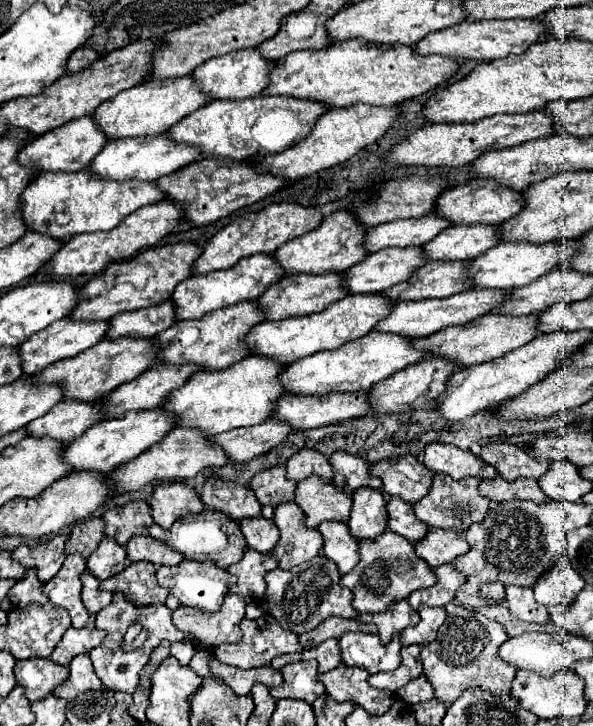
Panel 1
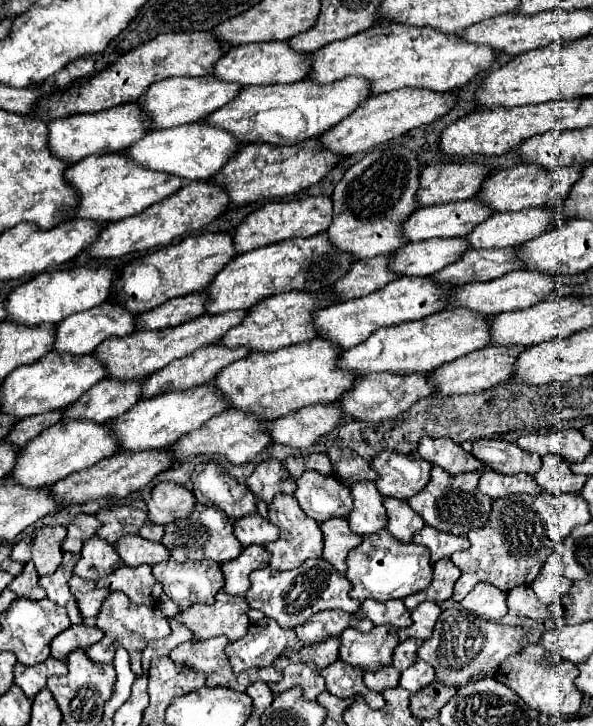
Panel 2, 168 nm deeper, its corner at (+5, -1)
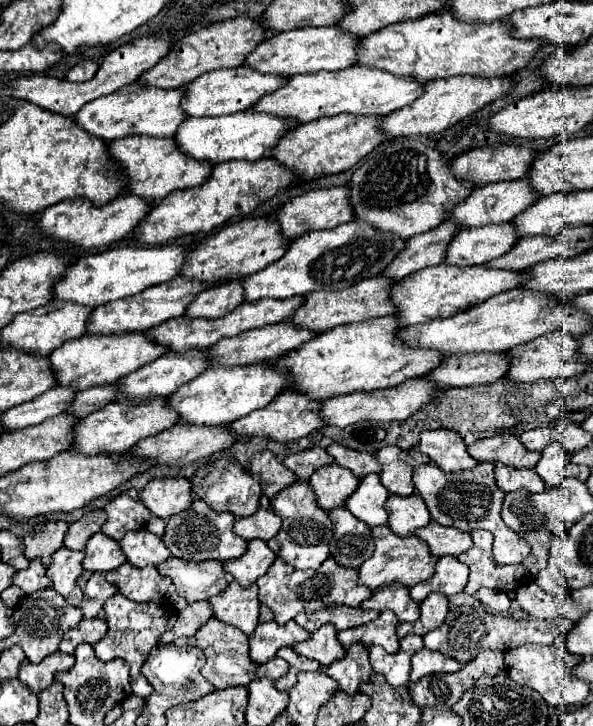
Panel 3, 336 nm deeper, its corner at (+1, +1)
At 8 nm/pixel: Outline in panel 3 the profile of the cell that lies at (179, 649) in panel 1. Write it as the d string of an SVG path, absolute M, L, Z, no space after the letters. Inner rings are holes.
M211 618L205 626L201 626L197 630L195 636L189 638L189 644L197 646L203 650L207 662L203 666L203 676L219 690L223 688L233 688L233 686L249 686L253 680L261 680L261 678L269 678L271 682L283 678L289 670L289 664L281 658L273 658L265 664L253 664L249 658L249 644L247 644L247 636L235 628L235 626L227 626L215 618Z

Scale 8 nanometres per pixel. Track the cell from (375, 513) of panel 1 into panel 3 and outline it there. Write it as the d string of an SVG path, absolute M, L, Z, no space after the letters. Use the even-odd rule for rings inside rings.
M369 474L359 482L359 488L355 494L347 500L347 510L353 512L361 522L365 522L369 528L387 524L387 512L383 508L389 492L381 484L377 474Z

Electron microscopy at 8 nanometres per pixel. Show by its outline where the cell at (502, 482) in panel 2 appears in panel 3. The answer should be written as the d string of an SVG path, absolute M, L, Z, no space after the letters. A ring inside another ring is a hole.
M495 464L495 478L497 486L503 492L515 492L515 490L529 490L529 492L543 492L545 484L537 476L535 470L527 468L513 468L505 464Z

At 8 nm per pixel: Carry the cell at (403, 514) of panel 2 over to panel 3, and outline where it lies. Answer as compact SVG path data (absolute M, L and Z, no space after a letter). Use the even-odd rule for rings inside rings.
M391 494L385 502L385 510L389 514L389 528L401 538L415 534L415 530L429 522L429 512L419 494L405 498Z

